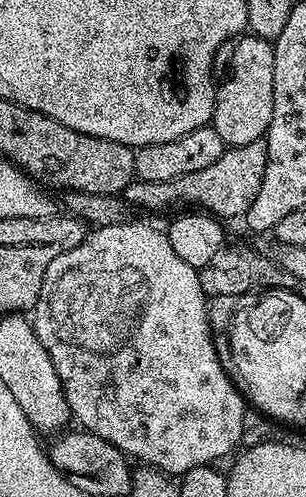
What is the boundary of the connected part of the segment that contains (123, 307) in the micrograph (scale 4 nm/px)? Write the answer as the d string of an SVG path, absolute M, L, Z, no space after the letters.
M137 219L115 225L100 225L91 228L86 238L76 247L72 247L72 251L64 251L56 255L52 263L48 263L48 271L44 271L44 283L40 287L40 295L32 310L34 330L40 343L44 343L56 367L56 375L60 375L60 383L68 399L71 418L75 422L79 421L82 424L79 426L85 432L100 435L100 439L108 439L108 443L112 443L120 452L125 453L127 458L135 462L138 460L138 463L146 467L161 469L167 475L181 475L192 471L192 467L218 463L221 457L229 458L239 448L238 440L241 439L242 428L246 425L248 405L237 384L232 380L231 374L229 372L226 374L222 370L218 349L210 338L210 317L206 314L208 298L200 287L198 274L197 268L190 266L176 255L172 243L162 229L153 229L152 226L145 225Z

